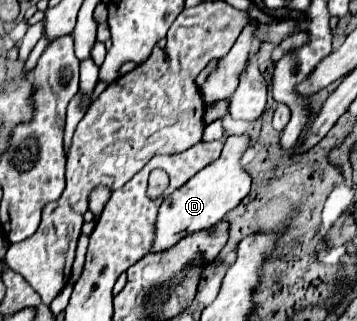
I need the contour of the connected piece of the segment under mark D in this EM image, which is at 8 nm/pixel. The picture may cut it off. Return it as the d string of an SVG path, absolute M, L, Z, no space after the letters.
M239 135L239 137L229 137L223 153L217 161L209 163L205 169L201 169L197 175L193 175L183 187L167 195L157 211L157 221L155 221L155 239L151 245L151 253L161 253L177 245L185 235L203 231L215 223L219 223L237 203L249 193L251 189L251 177L249 173L239 165L241 155L245 153L249 143L249 137Z

